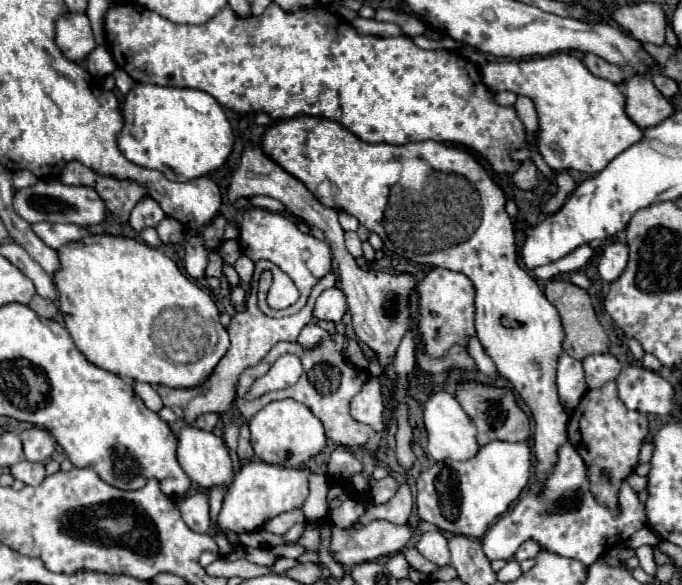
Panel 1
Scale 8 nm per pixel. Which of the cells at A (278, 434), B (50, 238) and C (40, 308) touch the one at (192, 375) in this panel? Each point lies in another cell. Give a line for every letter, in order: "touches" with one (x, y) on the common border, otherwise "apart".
A: apart
B: touches (75, 242)
C: touches (58, 309)

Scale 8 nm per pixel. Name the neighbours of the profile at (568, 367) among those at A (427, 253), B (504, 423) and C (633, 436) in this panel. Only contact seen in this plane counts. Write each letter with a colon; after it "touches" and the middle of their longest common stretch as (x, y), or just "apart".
A: touches (556, 381)
B: apart
C: touches (579, 400)

